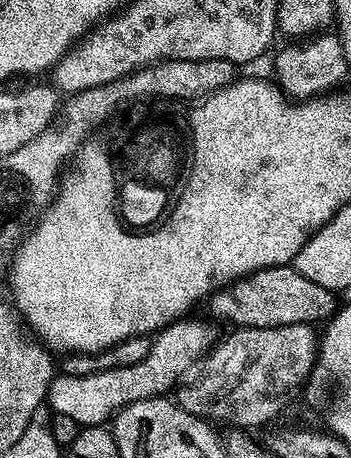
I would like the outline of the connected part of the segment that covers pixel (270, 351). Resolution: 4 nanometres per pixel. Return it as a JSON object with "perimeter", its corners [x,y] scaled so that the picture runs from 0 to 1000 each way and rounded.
{"perimeter":[[[855,701],[795,714],[695,714],[667,716],[627,738],[618,751],[527,817],[521,830],[501,843],[499,876],[536,900],[575,910],[598,924],[632,919],[641,928],[664,928],[675,941],[724,941],[764,930],[801,902],[812,873],[832,849],[855,852],[869,828],[903,790],[903,755],[909,727],[889,707]]]}

